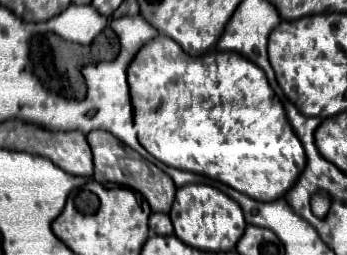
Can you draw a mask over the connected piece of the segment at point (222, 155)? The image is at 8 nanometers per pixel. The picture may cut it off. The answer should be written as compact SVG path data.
M157 36L153 40L149 40L137 54L135 58L131 60L129 68L127 68L127 80L129 80L129 94L131 94L131 106L133 106L133 124L135 124L135 130L137 130L137 140L139 144L151 154L155 156L157 160L161 160L163 164L167 166L173 166L173 168L179 168L179 170L189 170L189 172L197 172L197 174L205 174L209 178L215 178L243 194L247 194L249 198L255 198L255 200L261 200L261 202L271 202L275 198L281 198L285 196L285 192L297 182L299 174L303 172L305 168L305 150L299 142L299 138L295 136L293 128L289 126L287 118L285 118L285 110L279 102L279 98L275 96L275 92L271 90L263 70L259 70L259 66L255 66L251 60L243 58L241 54L235 54L235 52L225 52L225 50L211 50L211 52L205 52L201 56L189 56L181 50L179 44L175 44L175 40L167 38L167 36Z

